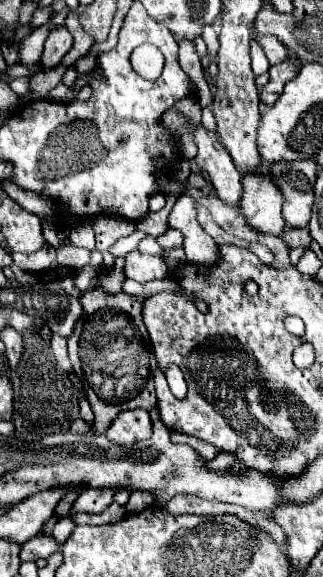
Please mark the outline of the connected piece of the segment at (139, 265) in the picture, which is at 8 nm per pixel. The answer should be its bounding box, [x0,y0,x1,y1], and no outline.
[125,250,167,282]

